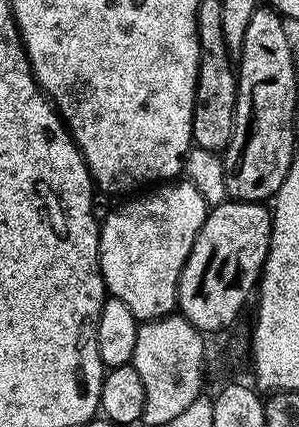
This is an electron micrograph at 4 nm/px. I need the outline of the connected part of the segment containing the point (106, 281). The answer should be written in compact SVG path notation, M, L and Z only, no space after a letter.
M172 180L131 200L102 219L99 267L106 293L127 305L140 323L153 322L176 313L179 277L209 207L190 180Z

